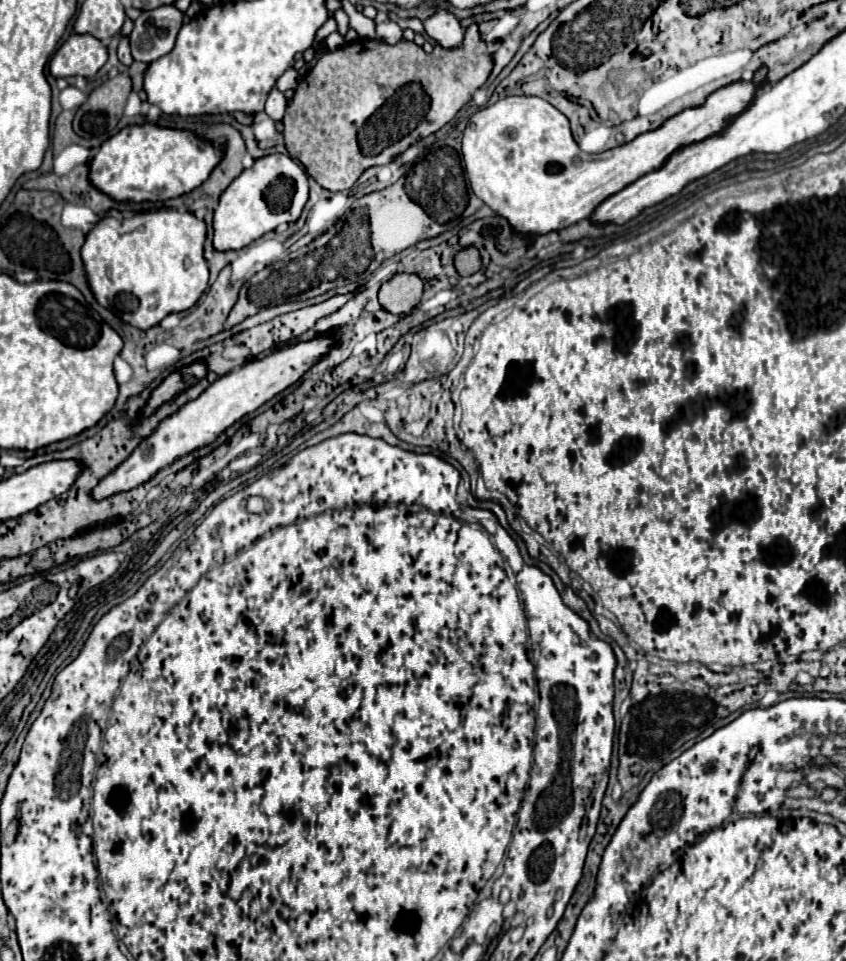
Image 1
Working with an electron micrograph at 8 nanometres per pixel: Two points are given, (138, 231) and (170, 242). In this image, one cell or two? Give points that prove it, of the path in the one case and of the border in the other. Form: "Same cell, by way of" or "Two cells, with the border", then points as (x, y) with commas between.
Same cell, by way of (150, 249)

